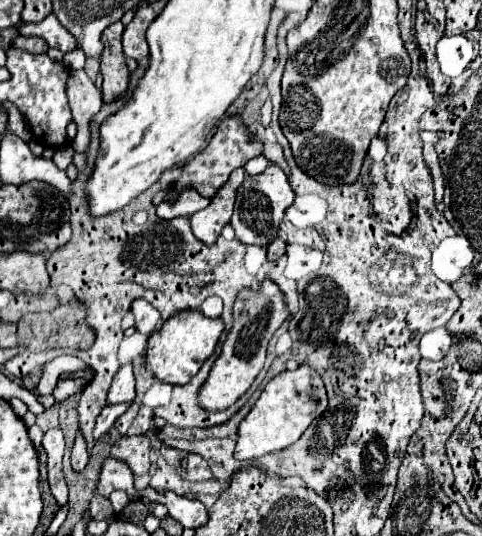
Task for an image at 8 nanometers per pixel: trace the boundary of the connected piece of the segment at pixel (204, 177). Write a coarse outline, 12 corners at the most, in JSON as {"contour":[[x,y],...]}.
{"contour":[[239,116],[219,124],[175,186],[211,196],[263,152]]}

